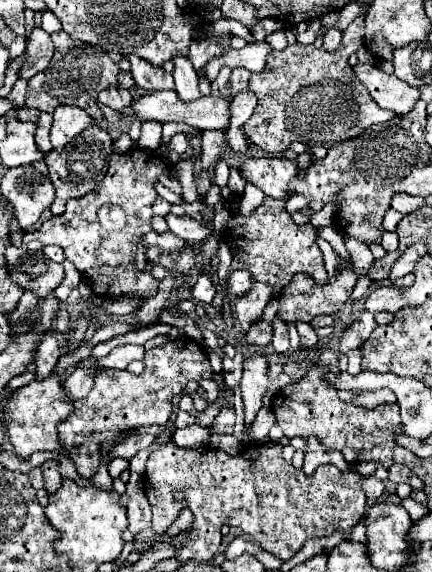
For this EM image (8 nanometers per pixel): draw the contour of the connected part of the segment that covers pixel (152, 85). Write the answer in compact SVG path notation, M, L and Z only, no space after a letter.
M129 55L131 61L131 73L137 83L137 87L145 91L161 91L161 89L173 89L173 75L163 71L161 67L153 67L151 63L145 63L145 59L137 59L137 55Z

